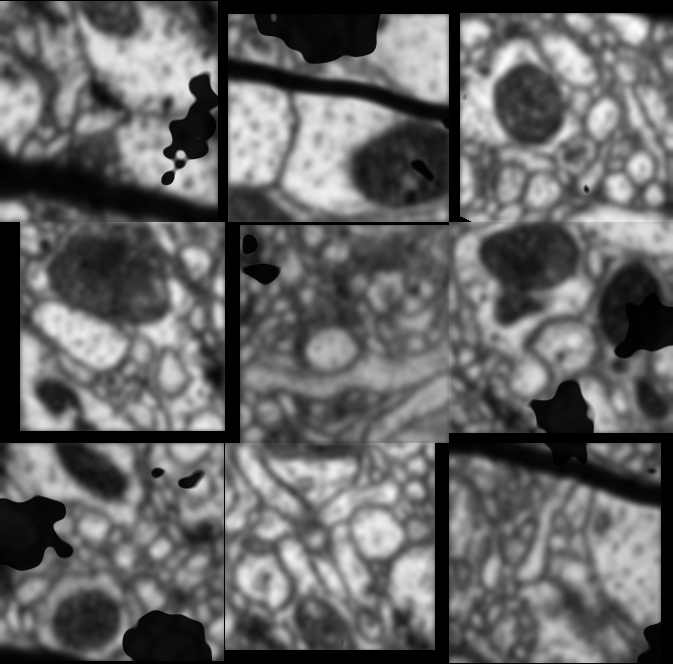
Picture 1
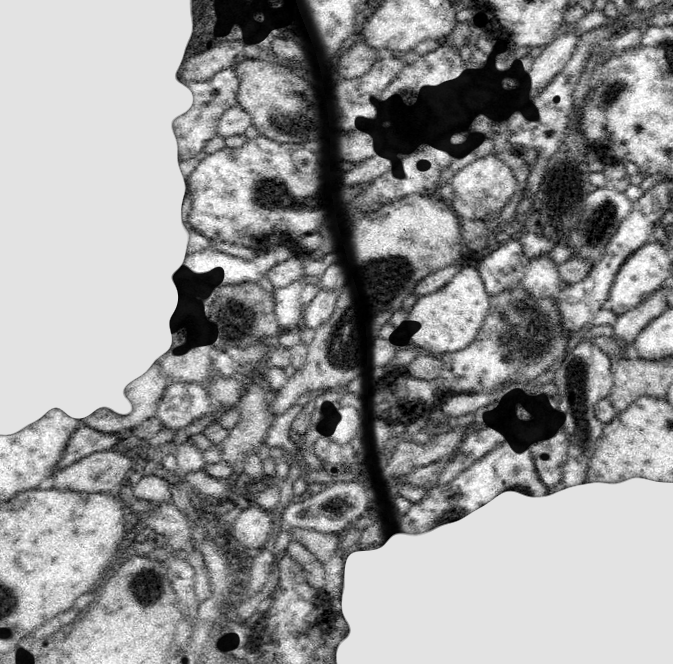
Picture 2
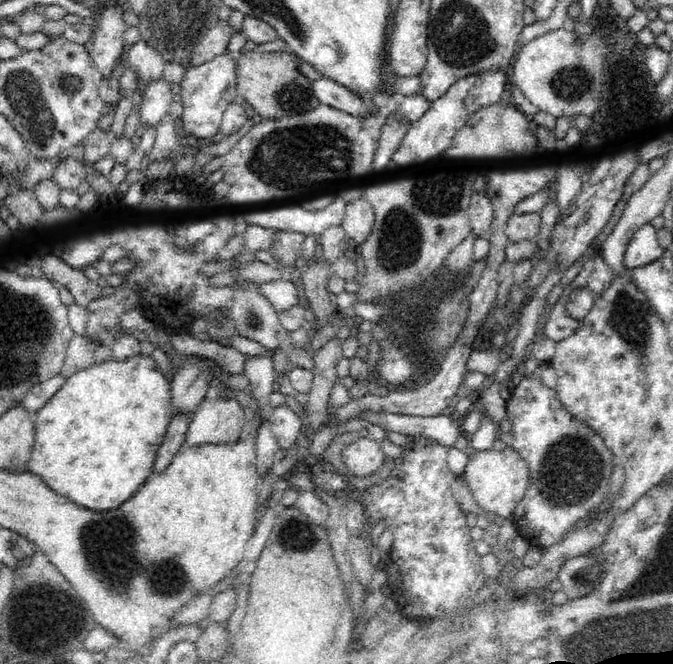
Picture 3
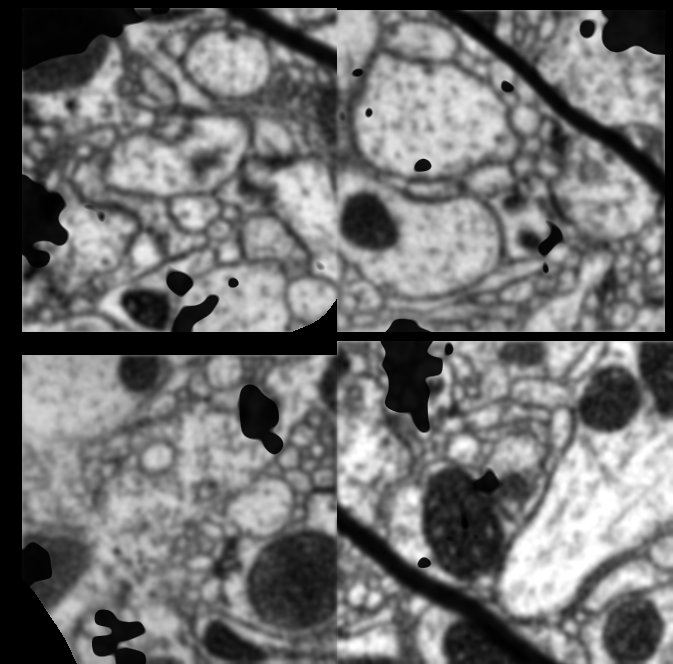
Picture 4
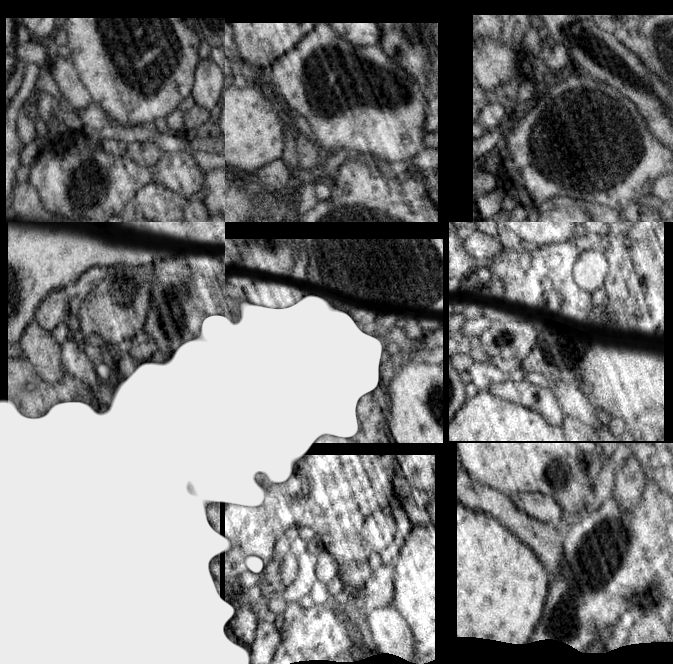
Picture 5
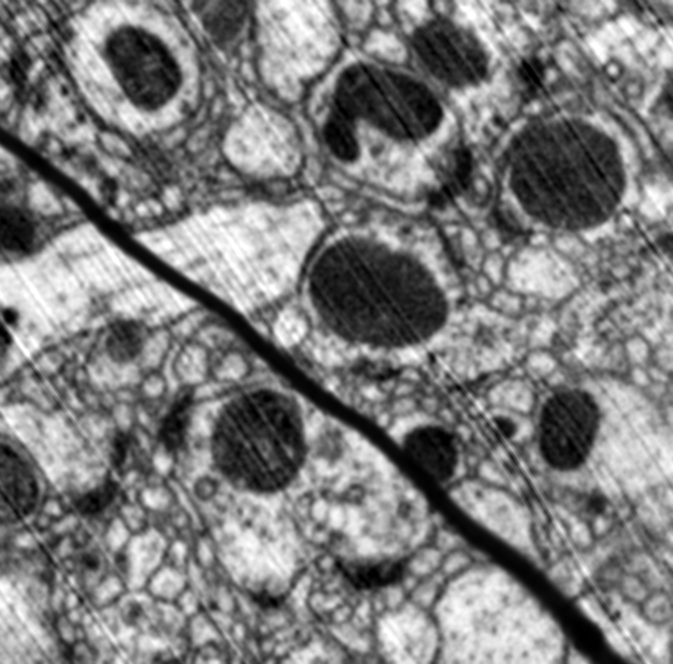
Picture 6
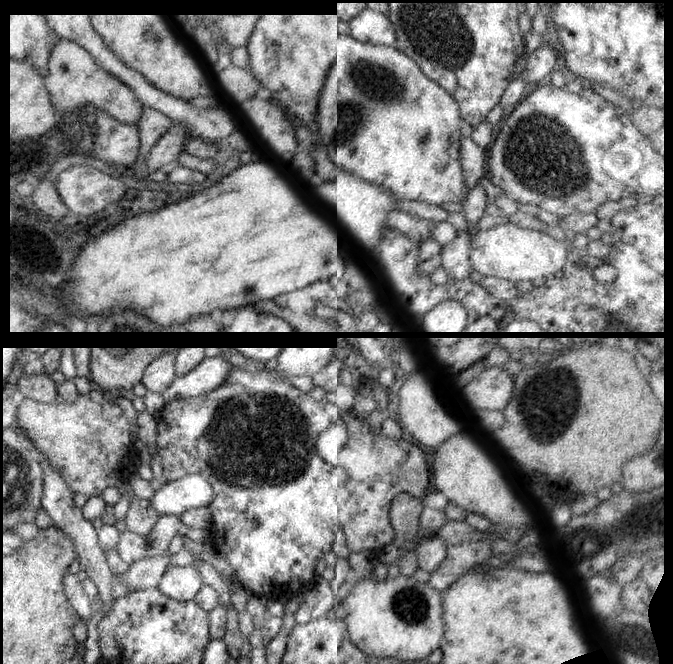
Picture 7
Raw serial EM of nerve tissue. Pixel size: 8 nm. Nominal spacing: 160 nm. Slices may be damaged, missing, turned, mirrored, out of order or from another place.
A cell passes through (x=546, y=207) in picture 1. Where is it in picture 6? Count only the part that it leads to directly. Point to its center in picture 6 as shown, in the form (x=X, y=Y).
(x=145, y=632)

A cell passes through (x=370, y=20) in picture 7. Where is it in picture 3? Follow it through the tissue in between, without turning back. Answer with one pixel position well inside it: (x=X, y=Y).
(x=643, y=248)

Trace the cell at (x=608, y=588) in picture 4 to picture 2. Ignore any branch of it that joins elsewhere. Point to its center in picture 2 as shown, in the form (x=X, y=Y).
(x=351, y=103)

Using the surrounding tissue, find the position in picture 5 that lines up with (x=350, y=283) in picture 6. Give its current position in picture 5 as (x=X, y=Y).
(x=347, y=250)

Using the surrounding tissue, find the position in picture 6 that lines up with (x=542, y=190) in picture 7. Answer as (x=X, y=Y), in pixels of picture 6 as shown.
(x=560, y=213)

